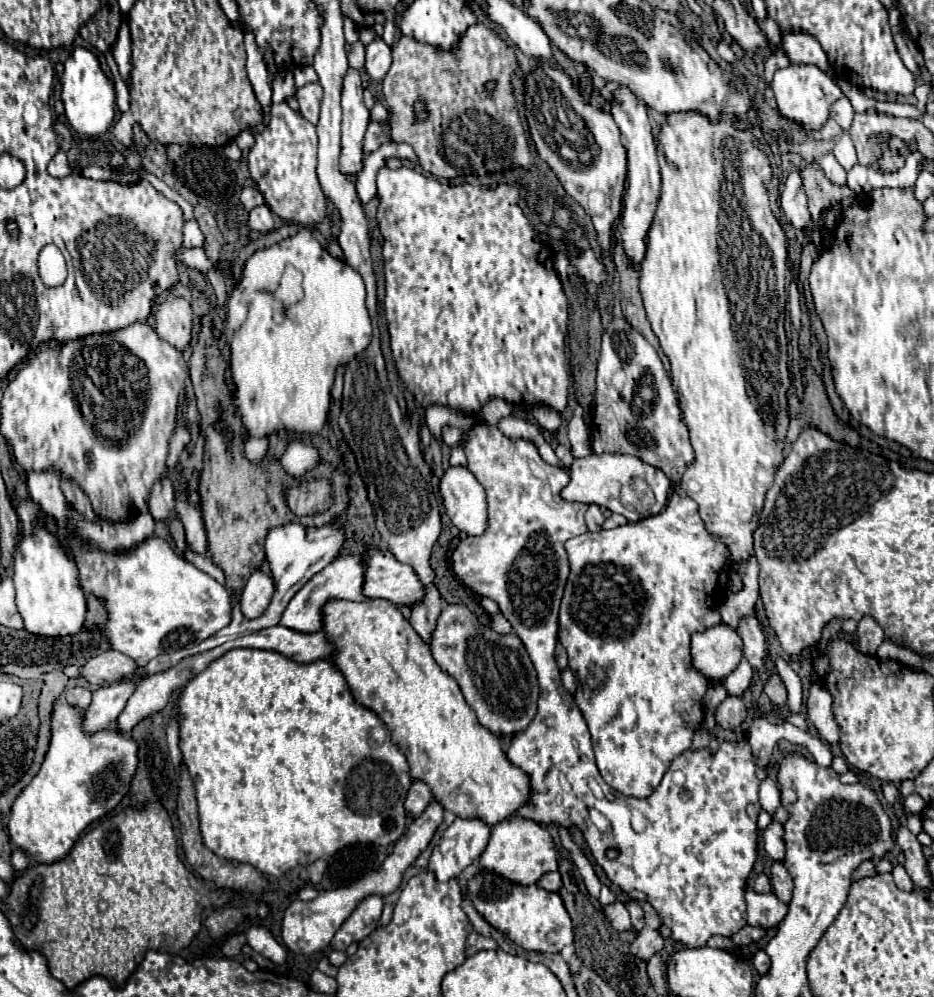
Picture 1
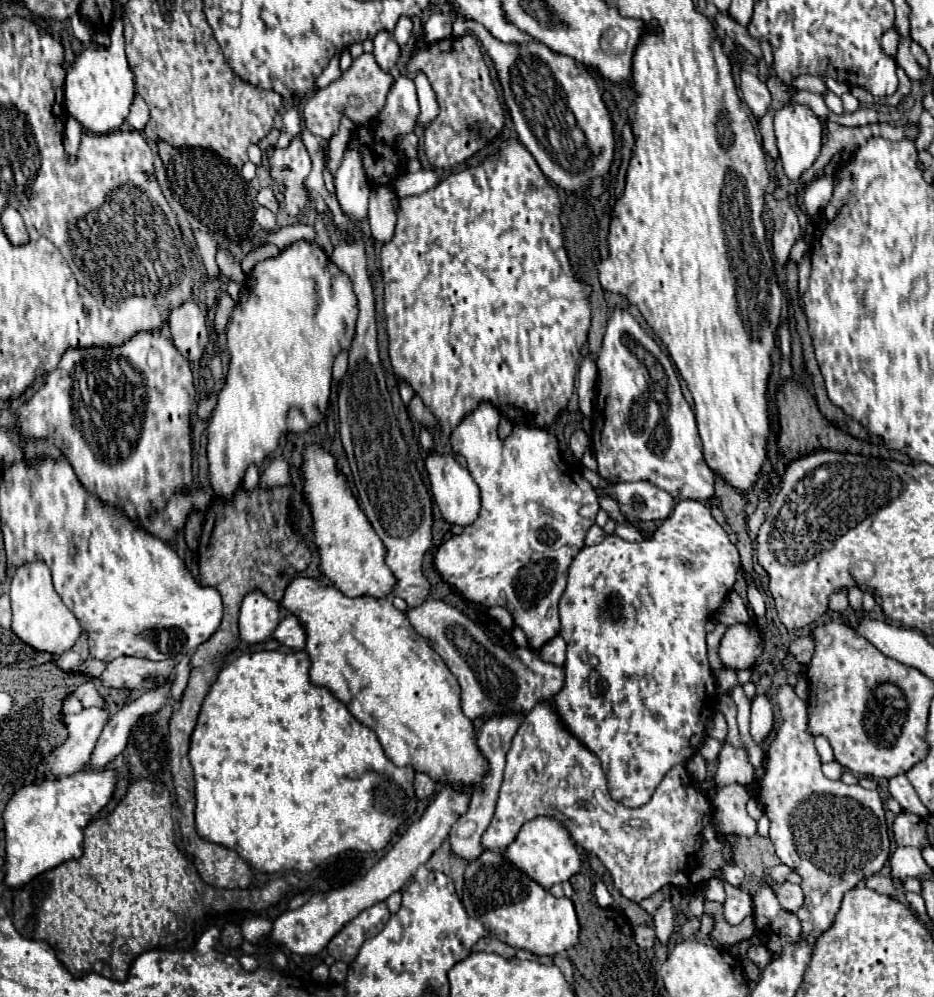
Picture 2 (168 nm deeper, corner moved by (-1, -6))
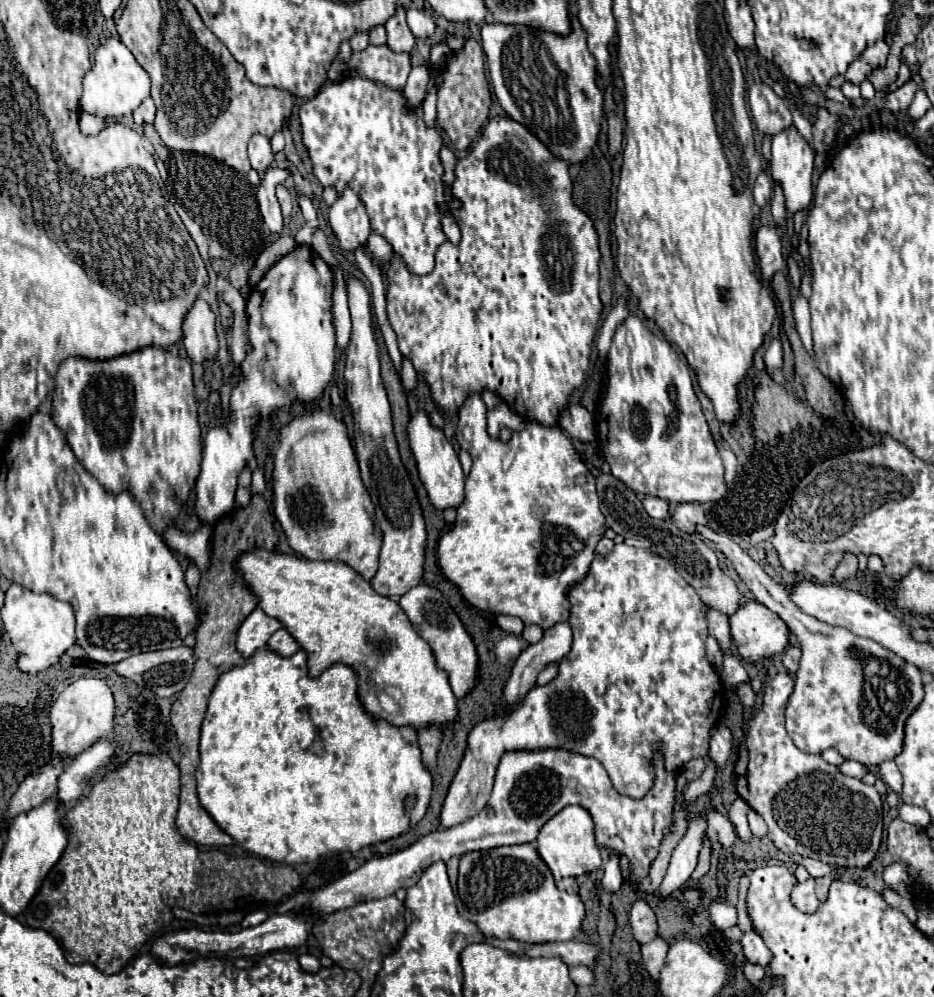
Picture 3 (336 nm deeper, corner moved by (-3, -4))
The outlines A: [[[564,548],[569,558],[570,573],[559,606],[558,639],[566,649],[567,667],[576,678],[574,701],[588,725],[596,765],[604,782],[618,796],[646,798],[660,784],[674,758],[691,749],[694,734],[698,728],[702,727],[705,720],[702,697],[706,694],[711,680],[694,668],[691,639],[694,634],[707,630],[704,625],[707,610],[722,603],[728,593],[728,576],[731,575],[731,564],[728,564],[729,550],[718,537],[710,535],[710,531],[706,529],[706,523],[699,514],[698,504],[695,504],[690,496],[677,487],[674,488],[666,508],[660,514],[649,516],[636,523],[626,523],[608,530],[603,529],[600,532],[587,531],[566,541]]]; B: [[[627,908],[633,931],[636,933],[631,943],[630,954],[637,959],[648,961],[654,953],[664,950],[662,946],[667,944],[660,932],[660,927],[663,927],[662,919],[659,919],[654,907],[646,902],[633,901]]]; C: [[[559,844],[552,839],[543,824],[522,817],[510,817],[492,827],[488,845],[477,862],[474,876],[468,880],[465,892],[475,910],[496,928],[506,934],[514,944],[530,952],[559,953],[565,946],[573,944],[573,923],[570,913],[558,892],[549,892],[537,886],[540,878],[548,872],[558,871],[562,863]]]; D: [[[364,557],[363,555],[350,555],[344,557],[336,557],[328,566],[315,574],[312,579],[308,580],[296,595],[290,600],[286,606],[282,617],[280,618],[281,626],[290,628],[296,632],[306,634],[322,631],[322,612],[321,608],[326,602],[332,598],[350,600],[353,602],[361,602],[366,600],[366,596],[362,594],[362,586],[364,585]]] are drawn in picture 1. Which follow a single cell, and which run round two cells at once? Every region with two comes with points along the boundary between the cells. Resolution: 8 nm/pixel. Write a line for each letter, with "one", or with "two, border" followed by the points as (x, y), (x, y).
A: one
B: two, border (640, 903), (639, 905), (643, 912), (643, 925), (636, 933)
C: two, border (478, 868), (493, 871), (517, 883), (536, 884)
D: one

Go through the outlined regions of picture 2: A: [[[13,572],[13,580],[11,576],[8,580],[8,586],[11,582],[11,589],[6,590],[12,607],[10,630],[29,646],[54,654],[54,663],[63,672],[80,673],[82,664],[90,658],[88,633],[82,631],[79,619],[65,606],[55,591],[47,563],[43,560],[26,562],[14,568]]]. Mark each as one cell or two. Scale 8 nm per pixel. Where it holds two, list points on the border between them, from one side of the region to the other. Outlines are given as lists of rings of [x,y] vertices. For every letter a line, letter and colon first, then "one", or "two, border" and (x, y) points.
A: two, border (82, 631), (72, 645), (55, 658)

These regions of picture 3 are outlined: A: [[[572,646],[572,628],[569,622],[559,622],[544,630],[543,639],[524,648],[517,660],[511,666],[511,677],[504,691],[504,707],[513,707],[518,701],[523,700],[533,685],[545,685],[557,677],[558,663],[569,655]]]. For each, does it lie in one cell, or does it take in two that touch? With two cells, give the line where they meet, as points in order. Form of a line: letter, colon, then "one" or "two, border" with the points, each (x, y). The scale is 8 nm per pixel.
A: two, border (557, 663), (549, 663), (543, 668), (536, 675), (536, 684)

